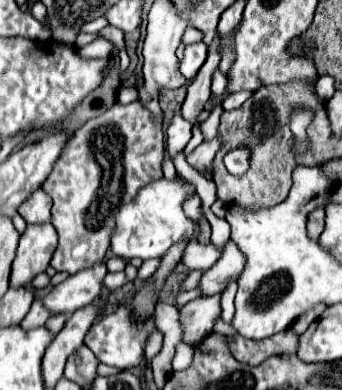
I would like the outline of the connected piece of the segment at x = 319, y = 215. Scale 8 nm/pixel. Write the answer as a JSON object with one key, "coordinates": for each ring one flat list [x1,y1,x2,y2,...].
{"coordinates":[[317,209,309,215,309,223,307,223,307,229,309,229,309,237,311,239,319,239,319,235,323,233,325,229,325,209]]}

